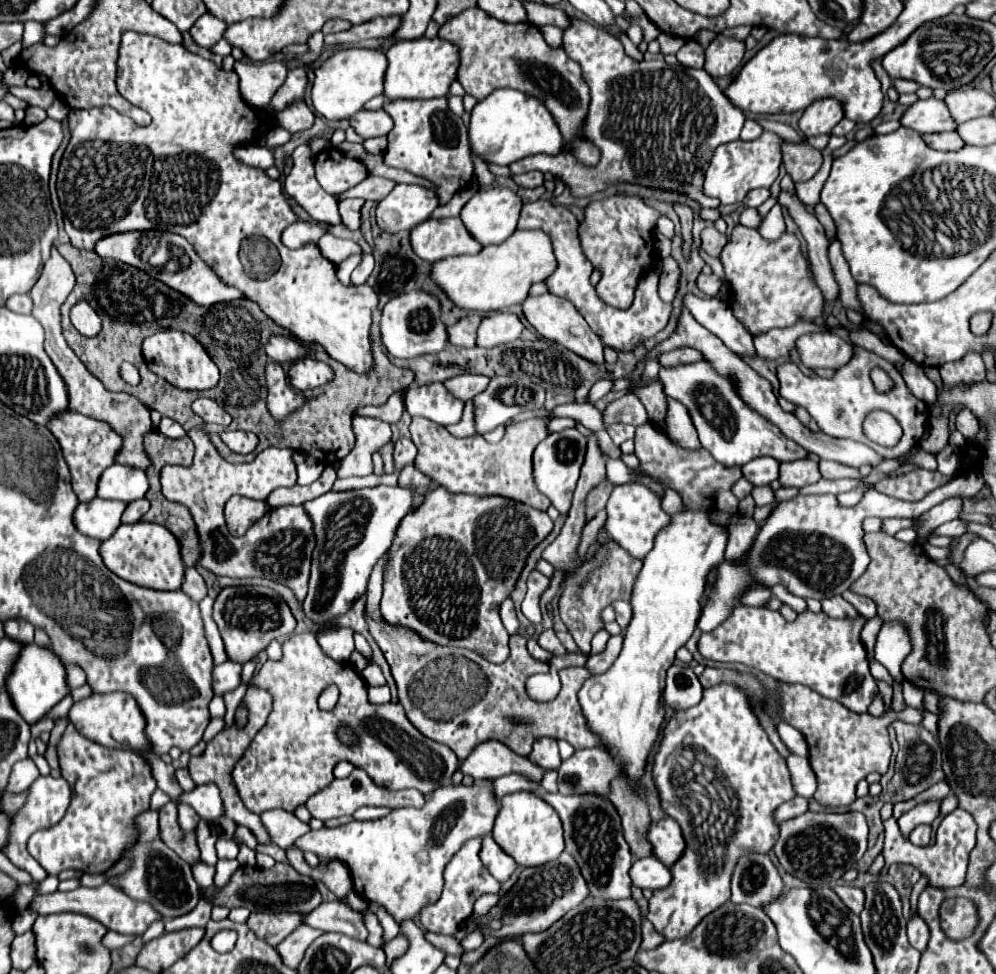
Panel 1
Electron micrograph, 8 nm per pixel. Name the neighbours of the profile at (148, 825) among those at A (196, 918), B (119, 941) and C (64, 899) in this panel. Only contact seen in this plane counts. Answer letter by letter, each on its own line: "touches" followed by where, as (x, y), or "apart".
A: touches (183, 914)
B: apart
C: touches (137, 899)

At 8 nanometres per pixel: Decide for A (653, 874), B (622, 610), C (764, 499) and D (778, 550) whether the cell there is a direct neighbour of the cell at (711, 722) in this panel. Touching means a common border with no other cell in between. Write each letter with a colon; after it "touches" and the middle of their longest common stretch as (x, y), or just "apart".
A: touches (666, 885)
B: apart
C: apart
D: apart

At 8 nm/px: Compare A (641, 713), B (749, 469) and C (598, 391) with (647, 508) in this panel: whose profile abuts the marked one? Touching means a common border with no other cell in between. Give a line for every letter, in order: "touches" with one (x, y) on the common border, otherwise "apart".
A: touches (655, 536)
B: apart
C: apart

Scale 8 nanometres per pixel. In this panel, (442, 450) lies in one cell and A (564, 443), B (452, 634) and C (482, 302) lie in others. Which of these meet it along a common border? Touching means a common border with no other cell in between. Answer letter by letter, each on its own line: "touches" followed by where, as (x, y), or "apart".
A: touches (532, 471)
B: touches (491, 495)
C: apart

